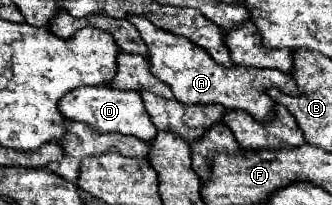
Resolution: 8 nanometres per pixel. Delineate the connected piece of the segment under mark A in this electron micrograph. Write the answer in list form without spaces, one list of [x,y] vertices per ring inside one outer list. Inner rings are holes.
[[[141,16],[129,18],[133,22],[143,38],[143,42],[149,46],[149,62],[151,72],[171,86],[175,98],[181,104],[195,104],[195,106],[207,106],[207,104],[221,104],[227,110],[245,110],[259,122],[271,122],[273,120],[273,106],[277,106],[269,96],[267,88],[279,88],[285,94],[299,94],[299,88],[291,74],[281,74],[279,70],[259,70],[259,68],[245,68],[245,66],[231,66],[223,68],[205,54],[197,44],[189,42],[187,38],[181,38],[177,34],[169,34],[167,30],[161,30],[153,26],[149,20]]]

